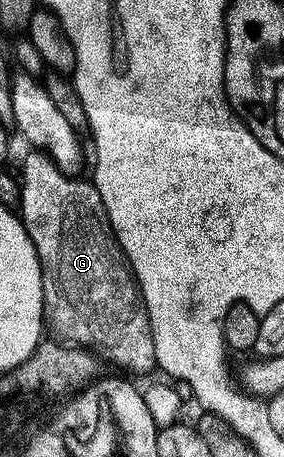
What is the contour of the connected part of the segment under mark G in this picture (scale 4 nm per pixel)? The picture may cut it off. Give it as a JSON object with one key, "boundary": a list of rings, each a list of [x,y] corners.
{"boundary":[[[36,151],[28,155],[30,157],[19,172],[19,216],[25,224],[31,243],[35,243],[43,271],[43,299],[48,332],[56,340],[86,349],[102,362],[110,361],[125,371],[137,375],[154,372],[157,357],[145,300],[141,297],[141,288],[137,285],[137,276],[129,266],[127,255],[113,233],[96,185],[89,179],[77,181],[74,185],[57,185],[57,177],[60,178],[62,172],[53,160]]]}

